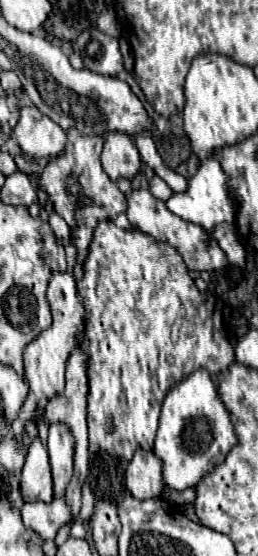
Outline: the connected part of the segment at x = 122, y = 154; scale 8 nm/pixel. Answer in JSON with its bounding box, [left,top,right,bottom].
[101,132,141,182]

